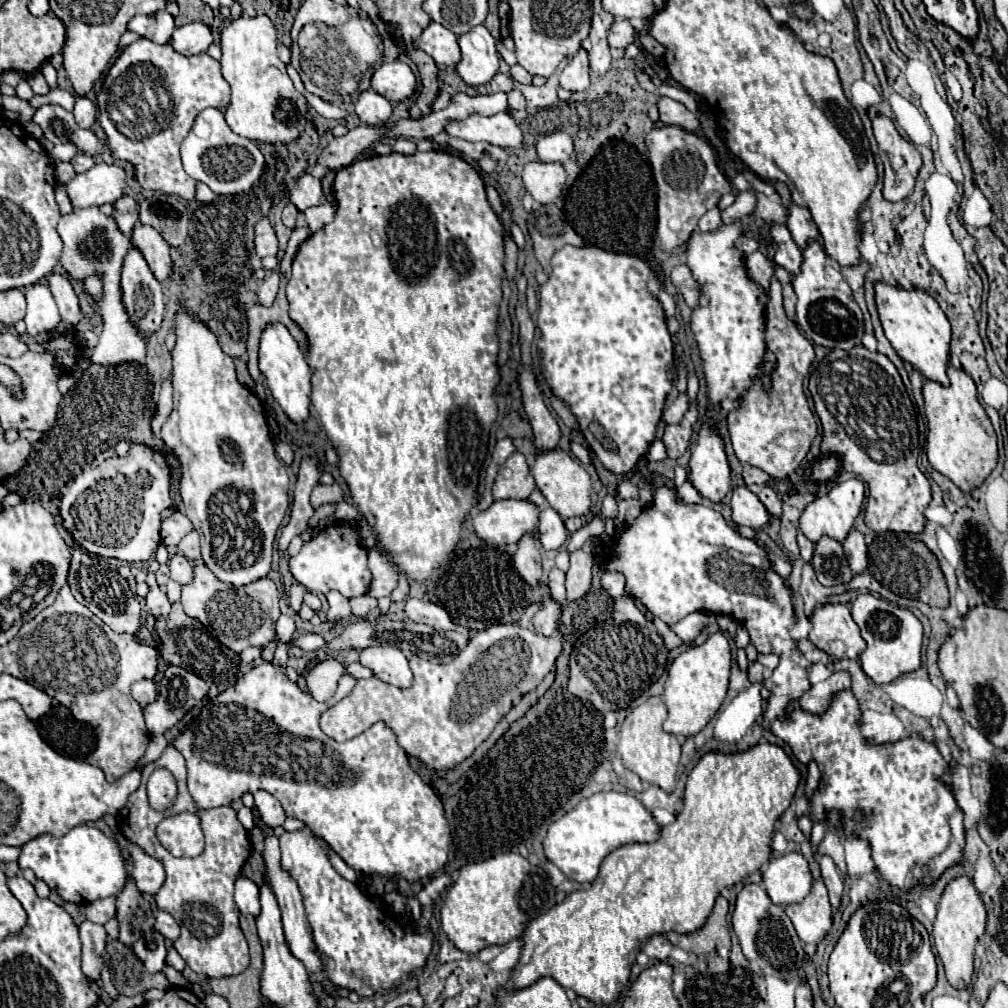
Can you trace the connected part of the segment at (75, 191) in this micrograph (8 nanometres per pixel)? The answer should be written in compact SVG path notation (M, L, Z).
M96 164L88 172L76 174L64 190L72 208L88 208L116 202L124 192L124 170L114 164Z

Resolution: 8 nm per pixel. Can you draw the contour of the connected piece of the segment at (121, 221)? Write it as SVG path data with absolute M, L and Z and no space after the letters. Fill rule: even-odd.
M122 196L114 204L114 214L112 214L116 226L120 228L122 234L130 234L134 224L138 222L138 204L130 196Z

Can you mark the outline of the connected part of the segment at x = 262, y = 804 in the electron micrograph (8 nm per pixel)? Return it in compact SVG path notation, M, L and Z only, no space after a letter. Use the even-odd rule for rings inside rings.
M258 790L254 794L254 804L256 804L256 810L258 810L258 814L260 814L260 818L266 826L276 828L286 820L280 802L272 794L268 794L264 790Z

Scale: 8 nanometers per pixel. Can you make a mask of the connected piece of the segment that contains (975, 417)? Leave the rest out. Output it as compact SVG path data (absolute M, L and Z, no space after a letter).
M952 364L946 372L950 378L950 386L940 386L932 380L926 380L922 386L924 410L928 418L926 456L938 472L948 476L964 492L970 492L978 488L996 468L996 432L976 398L976 384L972 382L972 376L966 374L962 368L954 368Z

